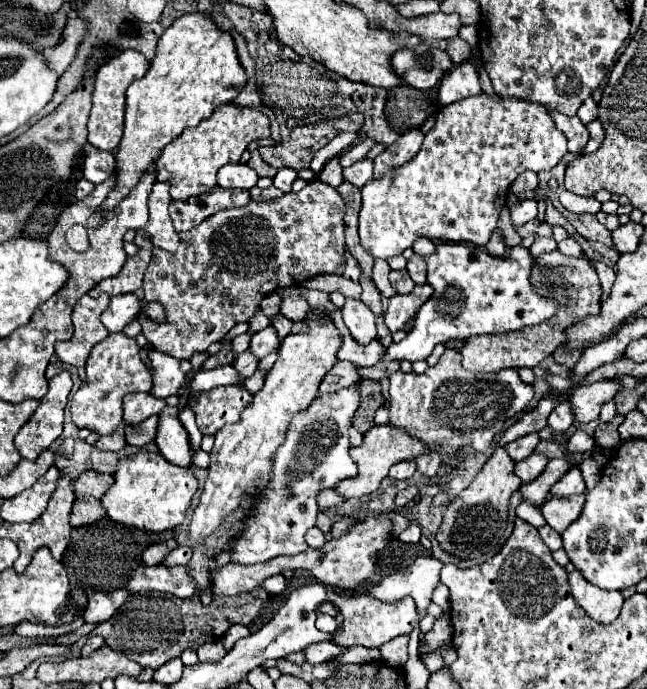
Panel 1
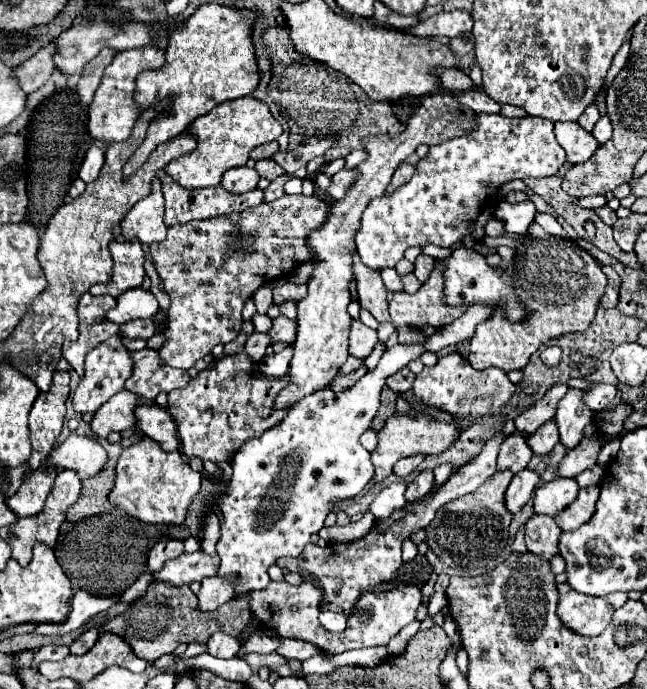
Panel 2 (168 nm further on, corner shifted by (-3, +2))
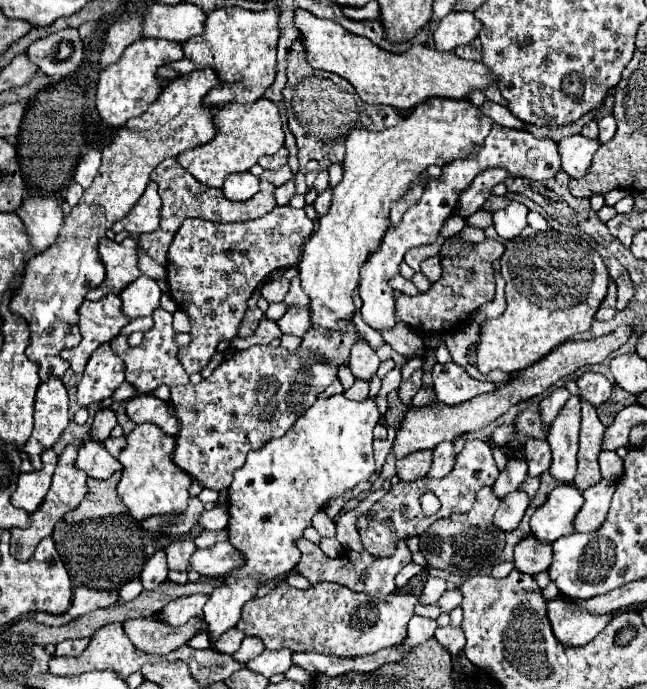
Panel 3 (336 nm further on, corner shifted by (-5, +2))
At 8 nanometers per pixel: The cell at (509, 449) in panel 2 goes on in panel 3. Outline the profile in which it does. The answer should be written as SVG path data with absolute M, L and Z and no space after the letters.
M508 456L506 468L500 472L498 480L494 482L494 494L498 498L504 498L508 492L514 492L520 488L520 484L526 478L526 460L524 456Z

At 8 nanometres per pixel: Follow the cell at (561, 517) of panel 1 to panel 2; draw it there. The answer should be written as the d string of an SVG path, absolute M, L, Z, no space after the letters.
M588 486L582 488L578 498L564 510L560 512L554 520L562 530L576 530L582 524L586 524L592 514L596 512L596 502L600 496L600 486Z

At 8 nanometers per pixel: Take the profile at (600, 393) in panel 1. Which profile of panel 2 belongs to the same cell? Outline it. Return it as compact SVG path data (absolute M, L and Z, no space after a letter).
M570 388L566 392L566 396L560 400L560 404L556 408L556 416L554 416L554 422L558 426L558 434L560 434L560 442L568 450L576 448L576 444L580 444L580 440L584 436L582 434L584 432L584 426L594 416L592 410L584 408L580 396L582 396L580 390Z

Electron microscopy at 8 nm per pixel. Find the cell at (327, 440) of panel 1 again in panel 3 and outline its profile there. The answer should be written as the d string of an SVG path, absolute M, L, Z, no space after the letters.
M336 394L336 396L324 398L324 400L318 398L318 400L314 402L314 406L308 408L308 410L296 420L296 424L294 424L282 438L268 440L262 448L250 452L246 464L244 464L242 468L238 468L238 472L234 472L234 480L232 480L232 484L230 484L230 488L228 488L228 514L230 514L230 520L228 520L228 542L244 556L244 564L242 564L240 568L228 572L228 576L224 578L224 582L222 582L218 588L214 588L214 592L210 594L210 600L208 600L206 606L204 606L204 620L206 620L208 626L210 626L210 642L214 642L222 632L226 632L226 630L230 630L230 628L236 626L236 622L240 620L240 610L242 610L242 606L244 606L248 600L256 598L256 592L258 592L258 588L262 586L262 580L260 580L258 576L274 578L274 576L282 576L282 574L286 574L286 572L290 572L290 570L294 568L294 564L300 560L300 550L296 548L296 540L300 540L300 538L304 536L304 530L312 526L312 516L314 516L316 512L320 512L330 500L334 500L334 498L338 498L338 496L344 496L344 494L346 494L348 490L352 490L358 482L370 480L370 476L374 476L374 472L376 472L376 462L374 462L374 450L372 450L372 440L374 440L374 438L372 438L372 430L374 430L374 426L376 426L378 422L380 422L380 410L378 410L376 396L368 396L368 398L362 400L362 402L348 400L344 394Z

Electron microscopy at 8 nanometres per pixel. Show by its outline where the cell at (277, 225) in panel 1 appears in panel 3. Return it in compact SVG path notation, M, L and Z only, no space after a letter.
M276 206L270 214L258 220L244 220L244 222L208 222L200 218L188 218L176 232L166 258L166 280L170 288L170 296L176 302L178 310L186 312L192 324L190 330L190 344L178 350L178 362L182 364L188 374L200 372L212 354L217 351L218 342L232 340L238 332L244 312L248 310L246 300L250 294L266 280L266 276L280 268L296 266L302 254L302 244L314 232L314 220L306 216L306 212L292 206Z

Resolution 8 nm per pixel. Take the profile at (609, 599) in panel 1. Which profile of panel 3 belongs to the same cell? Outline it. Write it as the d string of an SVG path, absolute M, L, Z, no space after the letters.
M558 594L548 602L548 616L552 622L554 636L566 646L584 646L594 640L606 624L612 620L614 612L606 616L594 616L586 608L570 608L574 600Z

